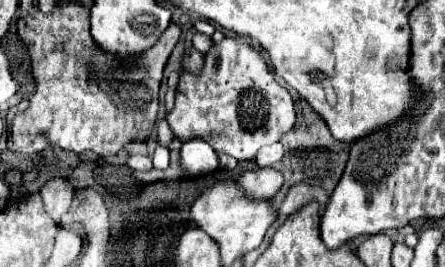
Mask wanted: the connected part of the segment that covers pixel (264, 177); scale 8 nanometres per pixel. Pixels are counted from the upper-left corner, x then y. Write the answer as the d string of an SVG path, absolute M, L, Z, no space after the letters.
M265 167L265 169L247 171L247 173L239 175L237 183L239 183L239 189L243 189L243 193L247 193L247 197L269 199L283 185L283 175L275 169Z

